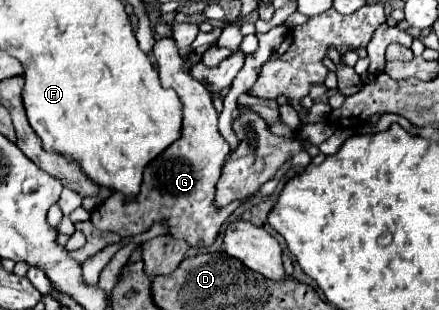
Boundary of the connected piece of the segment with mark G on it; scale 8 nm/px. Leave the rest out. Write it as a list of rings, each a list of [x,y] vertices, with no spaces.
[[[158,39],[154,45],[154,57],[160,65],[162,85],[176,89],[184,103],[182,137],[146,167],[142,191],[138,197],[124,199],[122,193],[110,195],[104,205],[90,213],[90,221],[96,229],[114,231],[122,237],[140,235],[154,223],[166,223],[168,235],[184,239],[190,247],[210,247],[216,241],[220,227],[241,205],[241,201],[234,201],[224,207],[214,205],[216,183],[222,175],[224,159],[228,157],[230,147],[218,133],[218,115],[212,105],[212,95],[200,81],[190,77],[188,69],[184,69],[186,59],[178,55],[174,39]]]

